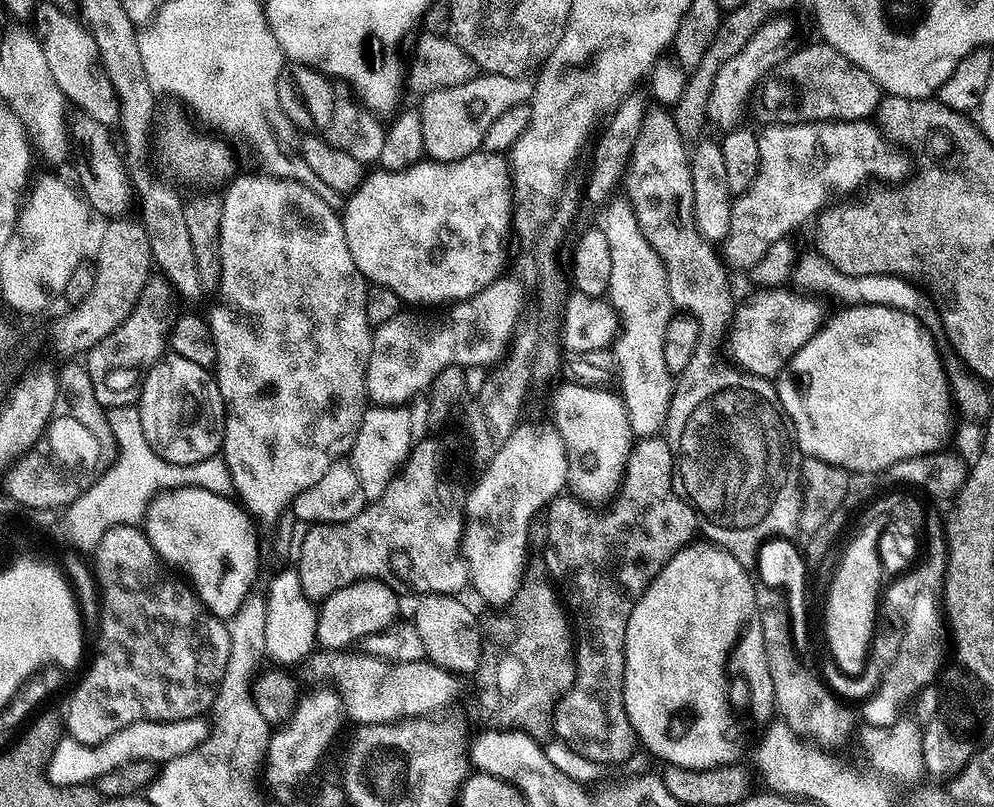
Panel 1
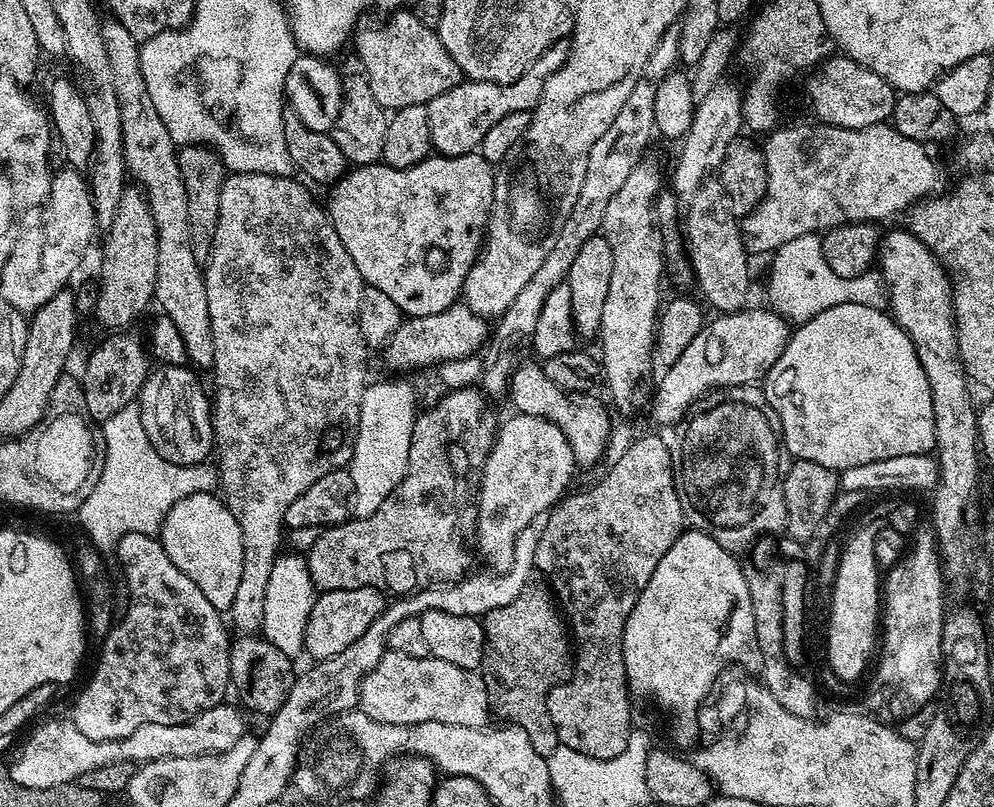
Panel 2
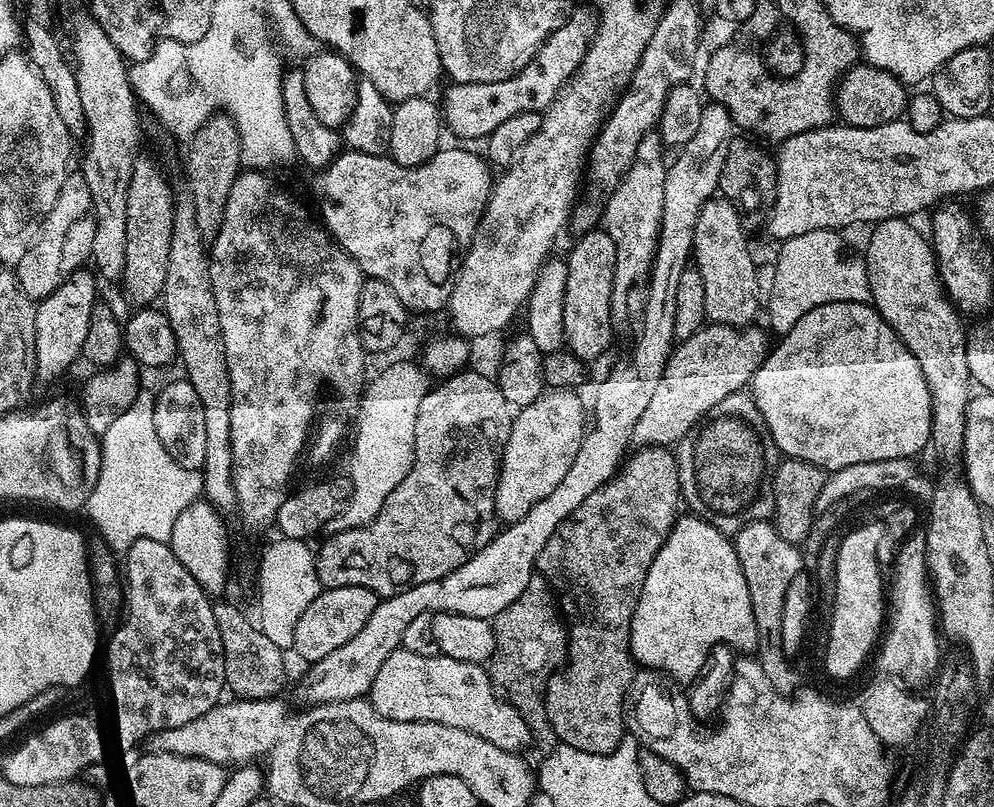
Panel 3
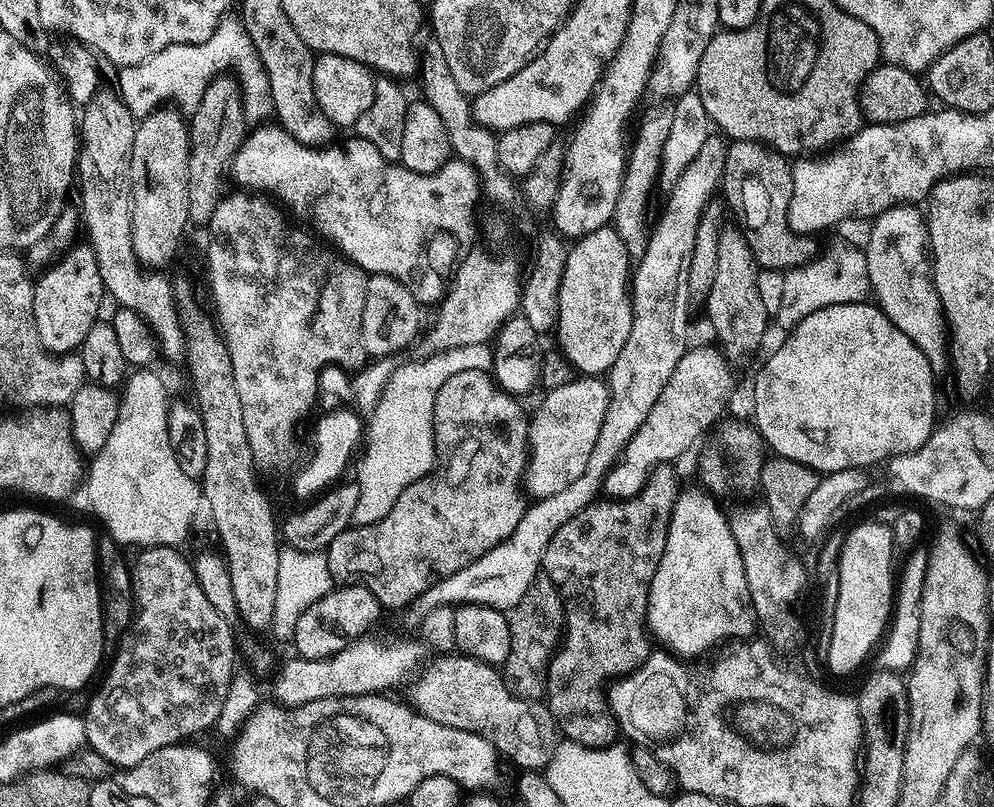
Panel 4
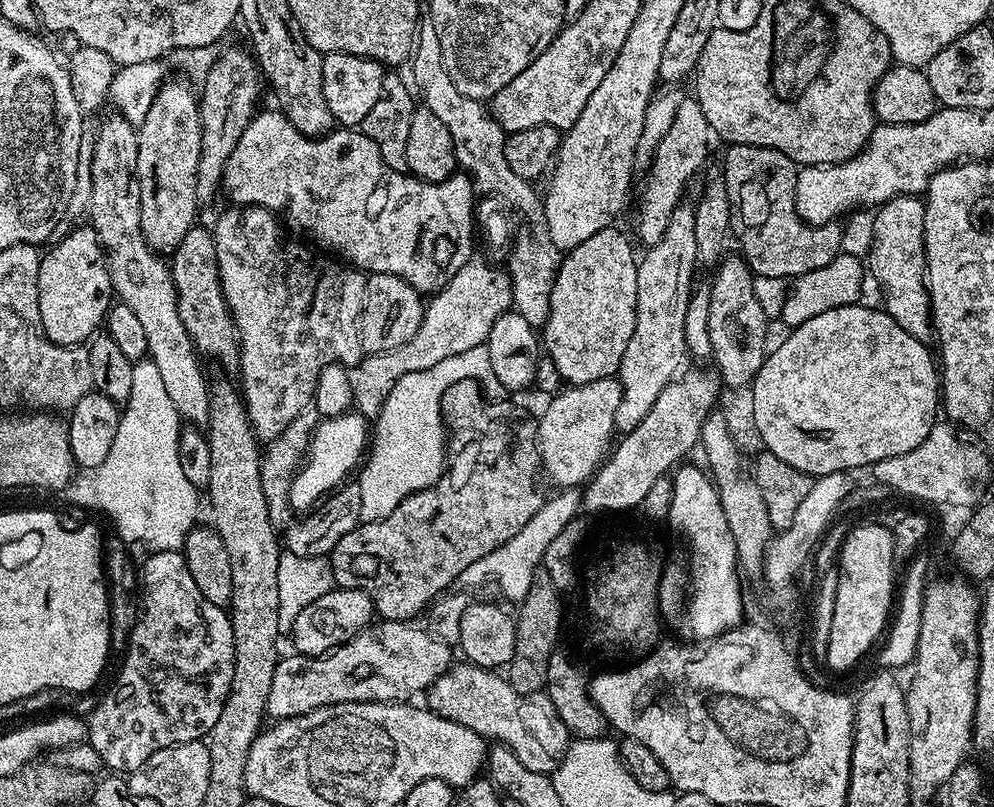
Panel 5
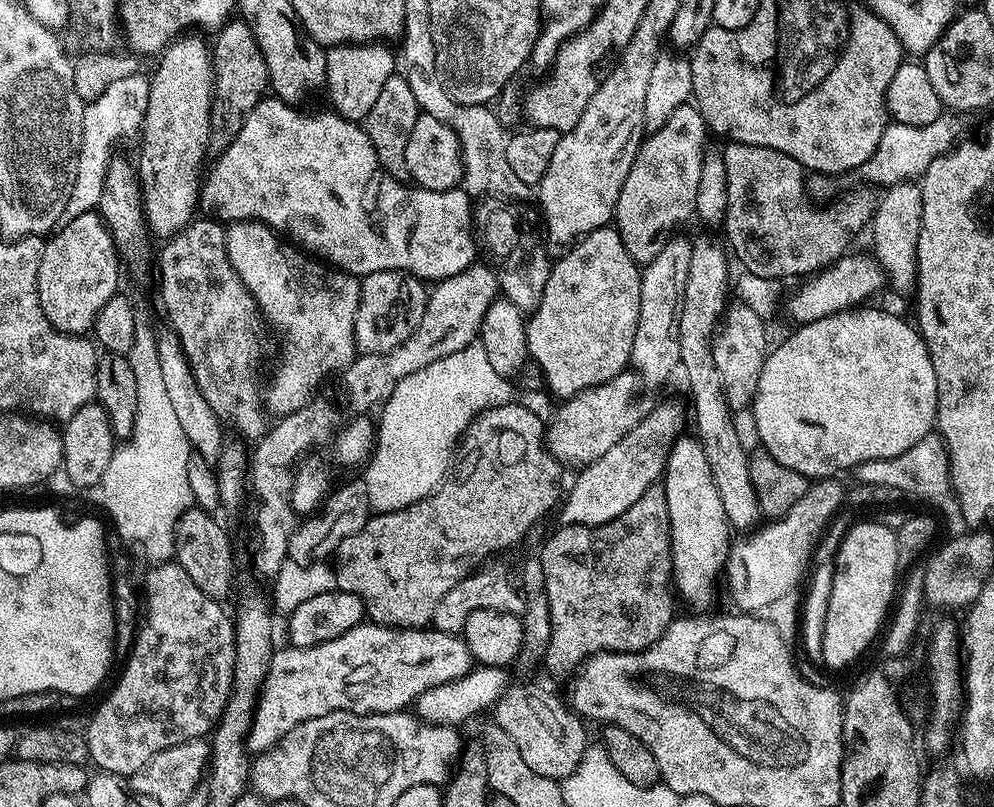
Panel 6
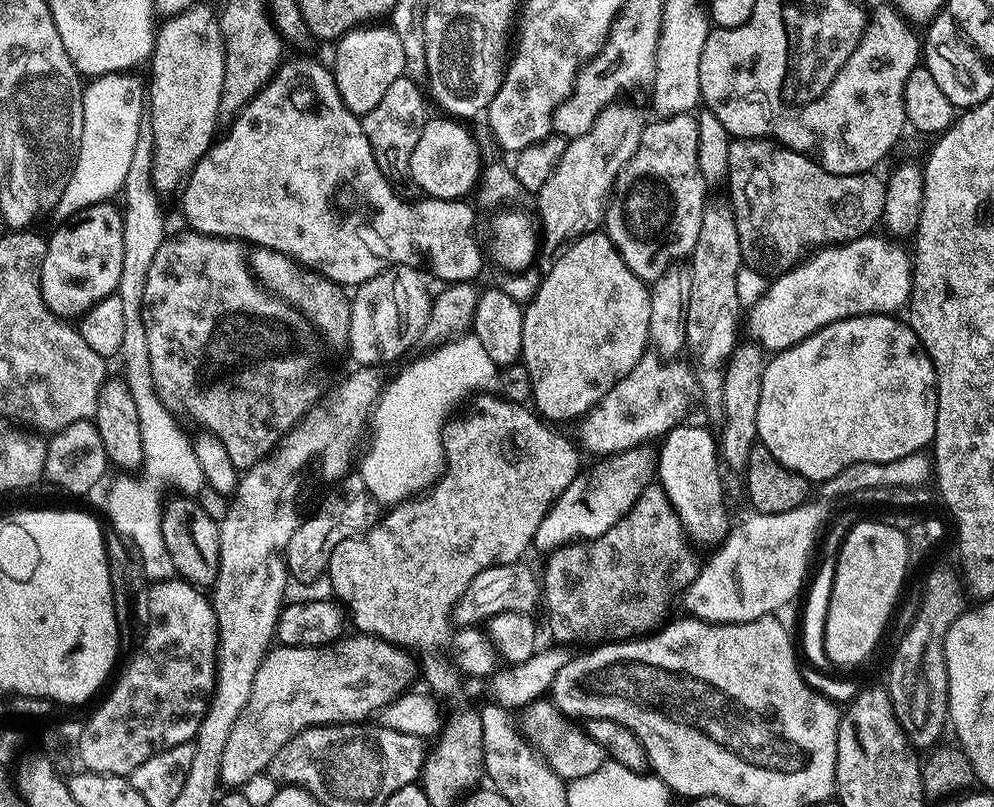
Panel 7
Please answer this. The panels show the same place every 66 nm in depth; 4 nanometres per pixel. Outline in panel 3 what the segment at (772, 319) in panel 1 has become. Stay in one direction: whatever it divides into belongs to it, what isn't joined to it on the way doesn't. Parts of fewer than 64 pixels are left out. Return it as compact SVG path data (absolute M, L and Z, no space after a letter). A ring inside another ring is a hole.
M709 323L692 337L679 341L672 349L672 357L666 362L666 370L646 406L646 411L643 412L642 418L638 418L638 426L634 426L632 444L636 446L679 445L681 443L679 440L688 431L691 433L709 413L715 410L718 402L722 402L730 394L747 389L751 385L753 374L760 369L770 351L769 333L764 328L765 333L756 327L732 328L728 324Z

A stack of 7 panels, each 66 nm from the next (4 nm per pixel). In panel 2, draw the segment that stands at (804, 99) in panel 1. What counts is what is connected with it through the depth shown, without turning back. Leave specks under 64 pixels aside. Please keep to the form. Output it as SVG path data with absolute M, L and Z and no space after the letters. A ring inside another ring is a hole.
M833 54L815 69L807 77L808 80L808 100L812 103L812 112L817 121L822 124L832 124L836 128L869 128L875 124L883 124L891 121L892 111L896 105L898 95L895 88L886 78L874 74L866 66L854 62L849 56L843 54Z

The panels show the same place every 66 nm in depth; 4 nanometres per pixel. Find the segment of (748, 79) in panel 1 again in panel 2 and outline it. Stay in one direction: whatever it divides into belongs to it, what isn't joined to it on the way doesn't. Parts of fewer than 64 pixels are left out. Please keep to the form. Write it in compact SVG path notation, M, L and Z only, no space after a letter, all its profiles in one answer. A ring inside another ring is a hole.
M721 82L714 85L705 96L699 97L694 122L679 145L680 157L672 174L671 187L681 201L690 201L698 186L702 186L719 169L720 163L726 158L726 146L730 146L730 142L741 135L740 128L744 127L744 98L739 87L736 89L732 84Z

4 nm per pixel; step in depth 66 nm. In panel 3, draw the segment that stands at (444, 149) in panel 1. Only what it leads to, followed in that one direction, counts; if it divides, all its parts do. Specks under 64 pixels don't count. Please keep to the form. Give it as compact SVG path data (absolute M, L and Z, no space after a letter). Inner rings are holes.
M583 6L577 7L572 15L568 17L568 21L558 30L554 30L554 34L538 50L535 60L529 62L518 74L514 74L502 82L453 83L451 85L452 89L449 90L444 100L442 99L442 120L447 131L449 128L454 135L461 136L464 140L483 141L494 130L498 130L498 126L502 126L502 122L506 122L508 118L514 118L519 112L543 113L548 109L555 102L556 97L560 95L560 91L568 85L574 73L582 66L588 48L592 45L594 37L596 37L598 20L591 11L589 12Z

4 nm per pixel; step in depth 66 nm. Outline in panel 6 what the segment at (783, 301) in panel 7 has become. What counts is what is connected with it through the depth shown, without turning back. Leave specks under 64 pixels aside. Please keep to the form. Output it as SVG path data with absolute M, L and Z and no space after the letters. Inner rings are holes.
M845 254L823 271L808 276L801 284L804 285L788 300L788 312L796 319L797 325L809 324L818 318L826 318L835 312L842 312L853 306L860 306L871 301L868 299L880 287L885 287L886 277L871 255L852 256L852 254Z

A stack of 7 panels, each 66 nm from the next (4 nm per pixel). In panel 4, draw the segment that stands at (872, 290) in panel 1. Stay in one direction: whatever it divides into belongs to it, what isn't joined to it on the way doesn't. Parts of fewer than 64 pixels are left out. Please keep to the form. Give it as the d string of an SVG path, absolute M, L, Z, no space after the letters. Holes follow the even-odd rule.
M836 240L818 258L810 258L785 273L782 301L779 310L774 314L774 320L775 323L777 320L783 330L791 330L816 310L830 305L867 303L870 297L869 271L866 270L863 249Z

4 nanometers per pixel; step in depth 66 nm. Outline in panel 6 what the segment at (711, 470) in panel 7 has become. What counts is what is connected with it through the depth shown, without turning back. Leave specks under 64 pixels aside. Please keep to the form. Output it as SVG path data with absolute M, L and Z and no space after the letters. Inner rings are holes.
M684 434L674 442L668 451L662 483L672 527L672 579L675 591L679 599L681 596L688 604L708 604L716 596L716 579L719 581L725 571L730 547L730 525L726 510L722 510L722 498L718 498L718 486L714 486L714 478L710 474L710 462L706 462L704 448L695 435Z

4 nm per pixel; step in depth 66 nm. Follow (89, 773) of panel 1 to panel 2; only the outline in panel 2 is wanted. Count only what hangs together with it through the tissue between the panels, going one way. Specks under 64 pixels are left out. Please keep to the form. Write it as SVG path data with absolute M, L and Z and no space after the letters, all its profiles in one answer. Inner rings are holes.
M225 702L210 710L202 710L202 714L190 718L190 722L174 726L158 726L158 722L150 722L146 726L138 726L134 734L130 734L130 738L121 740L86 738L86 734L82 734L82 730L78 730L78 726L72 723L71 719L52 720L49 724L42 725L25 742L24 749L16 756L16 761L10 764L12 780L16 784L21 784L23 788L55 788L57 784L77 782L87 771L123 760L147 762L162 758L194 758L225 752L246 734L245 713L233 704Z

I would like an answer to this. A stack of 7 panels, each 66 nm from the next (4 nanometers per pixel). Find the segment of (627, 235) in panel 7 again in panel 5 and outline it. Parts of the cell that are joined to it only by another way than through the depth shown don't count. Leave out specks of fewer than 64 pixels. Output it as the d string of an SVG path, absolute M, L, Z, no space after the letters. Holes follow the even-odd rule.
M686 98L682 106L678 106L678 114L674 114L674 122L670 130L666 130L666 138L662 138L652 158L652 167L647 173L648 185L640 196L640 209L636 212L636 232L644 246L660 241L670 214L681 203L683 196L680 195L683 194L688 179L699 170L700 163L708 154L708 136L710 137L710 129L706 114L702 114L702 106L698 106L695 98Z

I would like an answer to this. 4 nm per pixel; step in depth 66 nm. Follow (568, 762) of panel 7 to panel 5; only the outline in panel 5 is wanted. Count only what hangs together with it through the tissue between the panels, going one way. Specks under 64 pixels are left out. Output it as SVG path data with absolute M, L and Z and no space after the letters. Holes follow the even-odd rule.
M467 662L453 663L438 679L433 681L431 687L427 689L427 696L428 711L437 712L450 722L458 722L466 726L466 730L474 730L474 734L483 736L485 741L506 745L510 750L514 750L518 762L522 762L526 770L551 774L564 759L566 729L557 721L551 707L543 699L540 701L533 699L532 696L523 696L521 692L514 690L514 686L508 679L495 671L479 668L478 665Z

